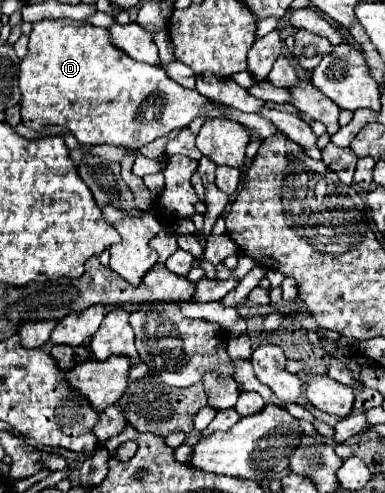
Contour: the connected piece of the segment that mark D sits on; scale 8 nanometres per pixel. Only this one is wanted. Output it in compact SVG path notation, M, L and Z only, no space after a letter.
M67 18L39 20L29 34L29 52L19 66L19 90L21 90L21 122L39 132L43 126L65 126L79 144L111 144L123 148L141 148L173 130L189 126L195 118L229 118L223 108L211 108L209 98L197 90L181 88L173 82L161 66L151 66L129 58L109 44L109 32L105 28L89 26Z

